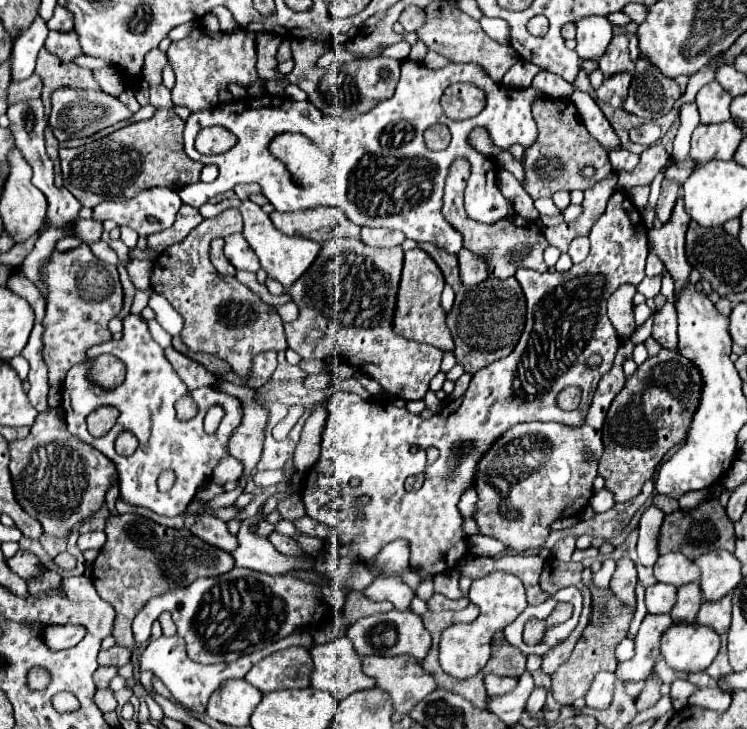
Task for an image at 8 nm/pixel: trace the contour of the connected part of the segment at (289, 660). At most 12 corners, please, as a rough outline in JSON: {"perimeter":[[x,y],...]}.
{"perimeter":[[304,647],[264,657],[246,681],[262,693],[310,685]]}

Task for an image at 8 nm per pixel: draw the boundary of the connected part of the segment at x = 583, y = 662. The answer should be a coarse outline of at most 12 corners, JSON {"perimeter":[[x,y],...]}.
{"perimeter":[[594,587],[592,615],[572,657],[552,673],[552,697],[572,705],[596,673],[616,671],[614,651],[634,617]]}

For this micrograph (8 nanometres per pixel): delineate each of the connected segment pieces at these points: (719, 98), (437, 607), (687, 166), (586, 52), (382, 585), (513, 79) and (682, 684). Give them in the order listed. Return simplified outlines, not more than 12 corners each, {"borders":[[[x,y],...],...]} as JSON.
{"borders":[[[710,81],[696,95],[700,123],[730,119],[730,93]],[[440,593],[428,599],[430,611],[460,611],[468,597],[452,601]],[[692,159],[674,163],[666,179],[684,183],[694,171]],[[606,17],[576,23],[576,53],[598,59],[612,39]],[[376,577],[364,591],[406,611],[414,591],[400,577]],[[518,61],[502,79],[510,89],[526,89],[540,69]],[[676,679],[670,685],[674,711],[686,707],[698,687]]]}

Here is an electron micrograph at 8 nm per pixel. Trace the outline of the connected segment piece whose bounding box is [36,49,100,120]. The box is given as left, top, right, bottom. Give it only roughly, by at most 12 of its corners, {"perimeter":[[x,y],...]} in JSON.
{"perimeter":[[42,49],[36,73],[44,79],[48,120],[60,87],[100,89],[90,69],[64,63]]}

